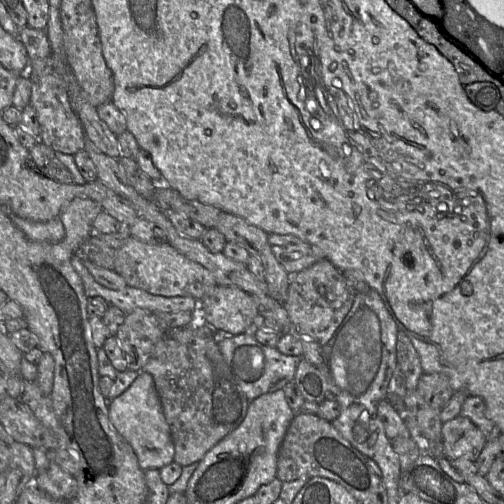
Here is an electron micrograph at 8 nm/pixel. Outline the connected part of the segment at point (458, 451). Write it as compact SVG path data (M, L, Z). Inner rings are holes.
M462 415L443 423L442 436L444 455L449 460L465 458L475 462L487 442L487 435Z

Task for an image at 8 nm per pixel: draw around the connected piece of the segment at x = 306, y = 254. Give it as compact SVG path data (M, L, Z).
M268 234L268 243L276 260L290 275L326 259L320 248L291 234Z

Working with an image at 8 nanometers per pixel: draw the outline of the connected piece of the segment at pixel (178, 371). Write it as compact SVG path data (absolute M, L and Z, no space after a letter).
M198 322L166 330L166 336L156 344L142 370L154 379L175 447L174 462L184 467L199 463L210 449L238 428L247 414L250 401L236 383L218 347L217 339L198 330Z

